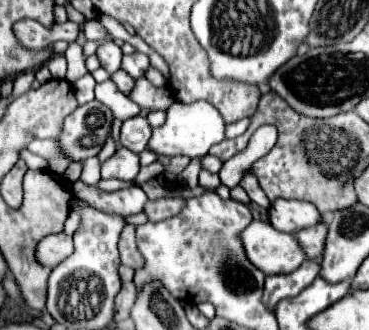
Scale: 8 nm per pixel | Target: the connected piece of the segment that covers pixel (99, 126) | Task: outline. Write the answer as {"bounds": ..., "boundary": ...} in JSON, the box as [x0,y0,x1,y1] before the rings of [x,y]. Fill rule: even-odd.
{"bounds":[57,99,111,161],"boundary":[[[97,99],[77,107],[71,115],[65,117],[61,135],[57,137],[65,157],[71,161],[95,157],[111,131],[111,121],[111,109]]]}

